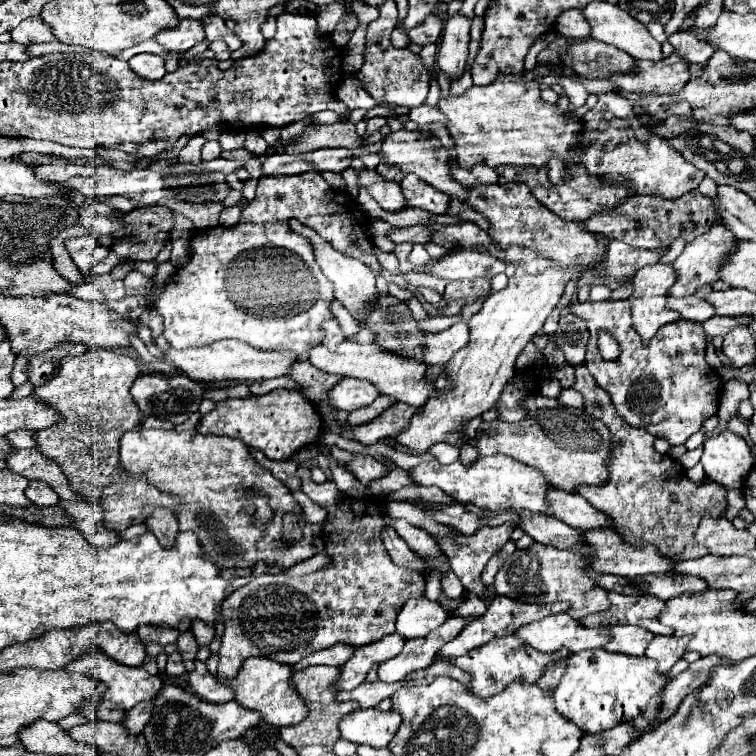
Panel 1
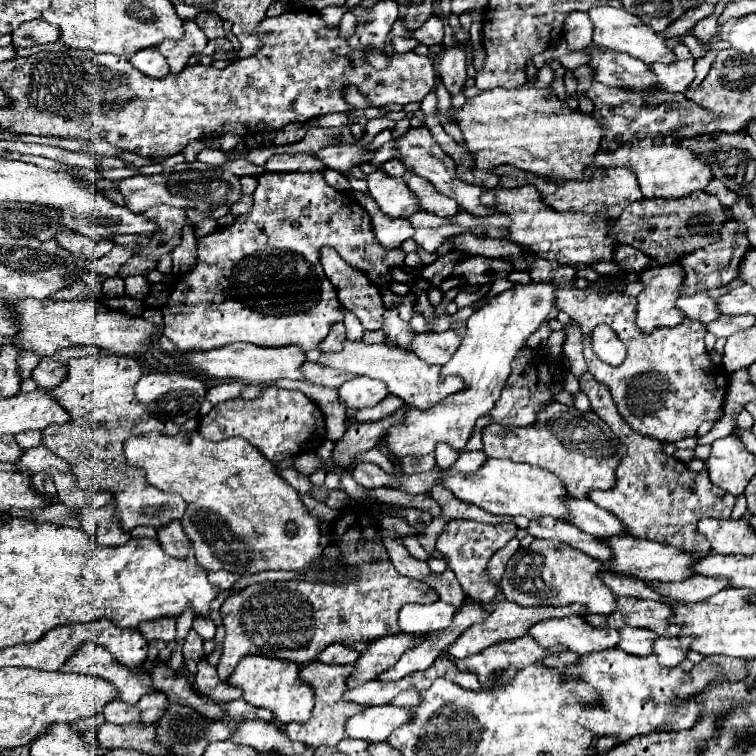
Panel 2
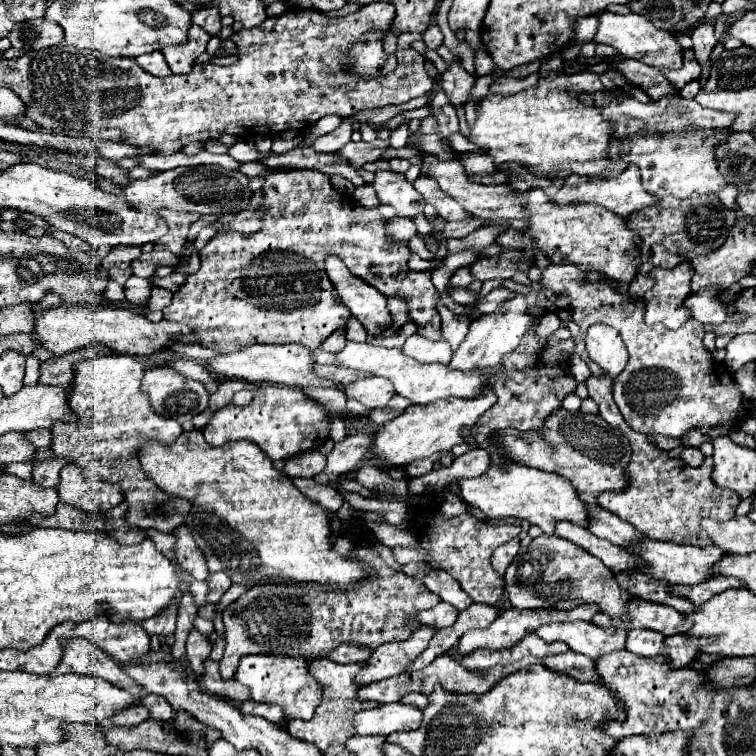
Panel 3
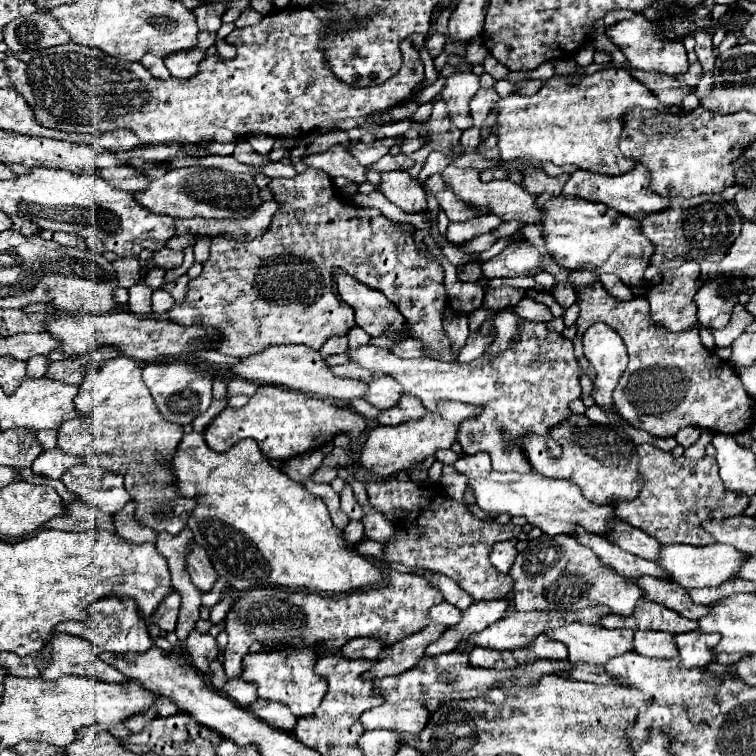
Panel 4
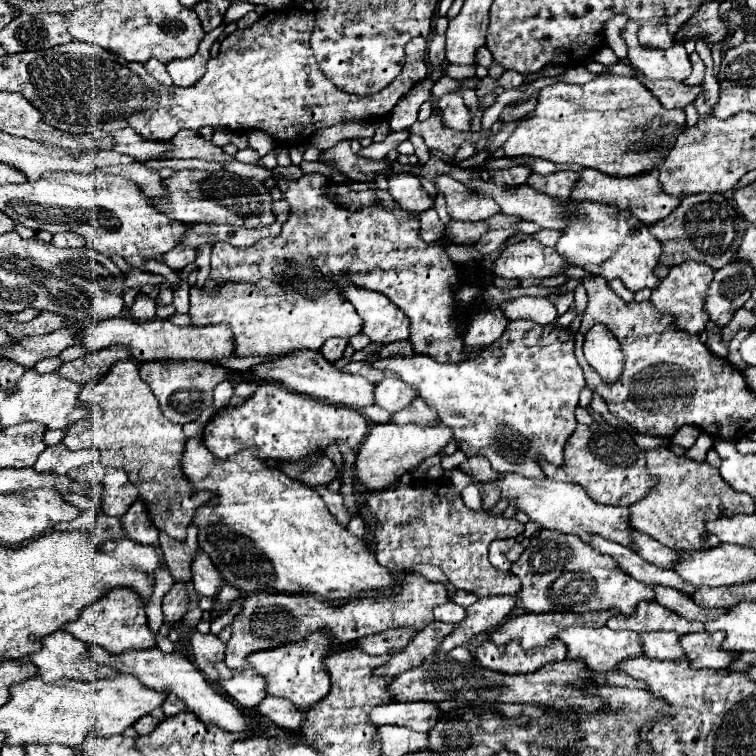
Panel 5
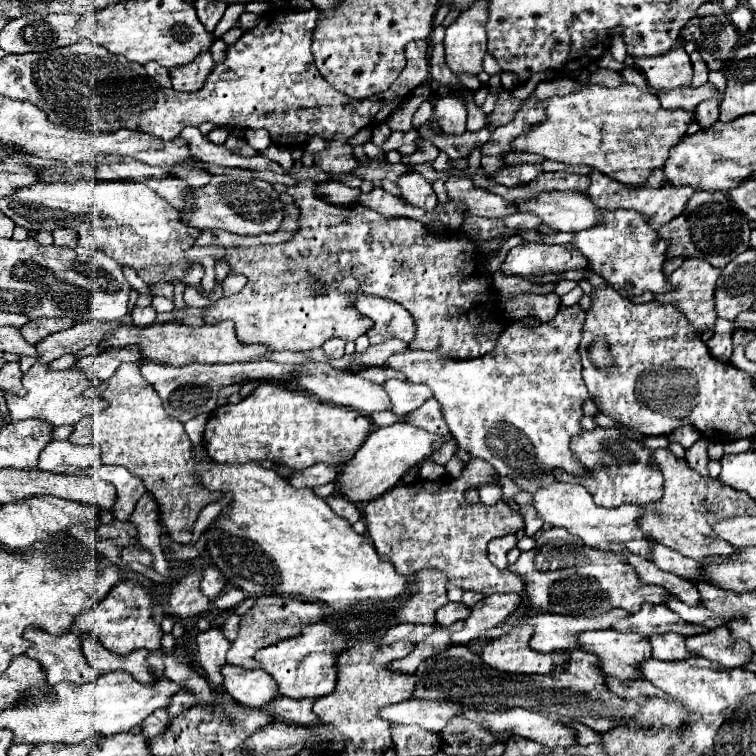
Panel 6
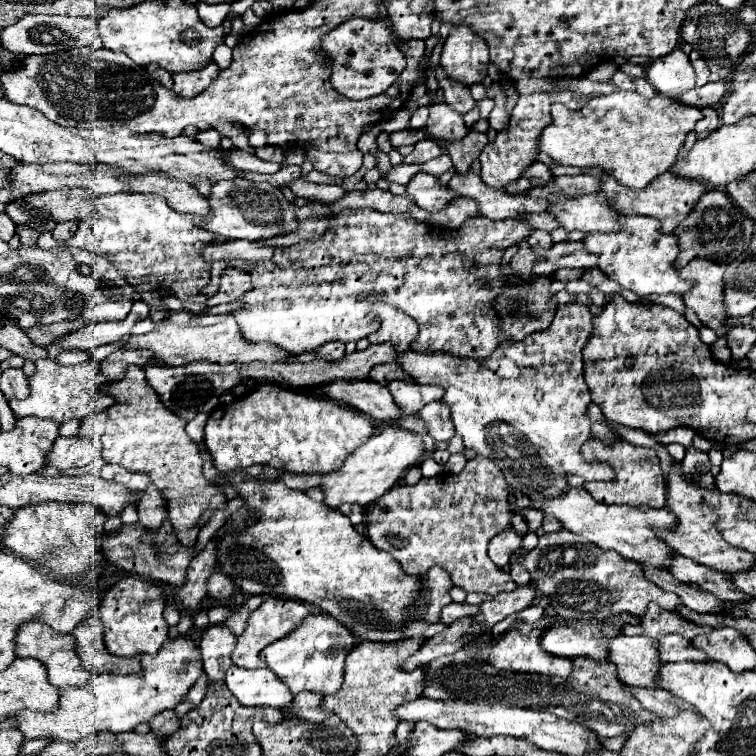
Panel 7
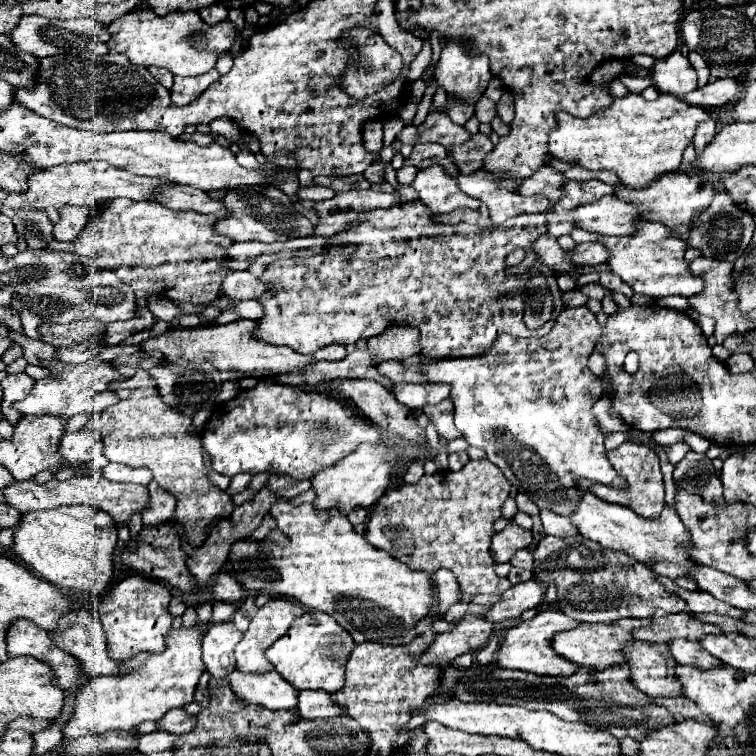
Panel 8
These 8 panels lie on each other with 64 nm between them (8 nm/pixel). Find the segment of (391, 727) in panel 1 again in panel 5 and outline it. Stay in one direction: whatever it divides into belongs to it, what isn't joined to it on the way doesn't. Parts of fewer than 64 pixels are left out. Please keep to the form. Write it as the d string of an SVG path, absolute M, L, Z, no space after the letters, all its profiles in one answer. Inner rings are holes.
M388 702L370 710L368 720L374 726L404 726L416 732L428 732L440 712L432 702Z

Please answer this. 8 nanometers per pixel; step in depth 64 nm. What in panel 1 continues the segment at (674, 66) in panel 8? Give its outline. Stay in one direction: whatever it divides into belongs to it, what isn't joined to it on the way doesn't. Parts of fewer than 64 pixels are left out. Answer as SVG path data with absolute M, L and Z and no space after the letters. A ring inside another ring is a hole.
M590 2L586 8L580 10L582 16L586 18L586 22L592 28L592 38L604 42L604 44L612 44L620 50L624 50L626 54L630 54L632 58L638 60L660 60L662 58L662 50L660 50L660 42L656 42L648 30L632 16L628 16L628 12L624 12L622 8L618 8L616 4L610 2Z

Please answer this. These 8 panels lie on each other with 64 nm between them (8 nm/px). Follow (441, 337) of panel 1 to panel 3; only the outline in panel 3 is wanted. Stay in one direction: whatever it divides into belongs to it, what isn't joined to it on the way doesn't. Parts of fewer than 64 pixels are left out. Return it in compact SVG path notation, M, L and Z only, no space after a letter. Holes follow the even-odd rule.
M412 334L402 352L406 352L406 356L412 356L420 362L440 362L440 364L448 364L450 356L452 356L452 346L446 338L440 340L428 340L422 334Z

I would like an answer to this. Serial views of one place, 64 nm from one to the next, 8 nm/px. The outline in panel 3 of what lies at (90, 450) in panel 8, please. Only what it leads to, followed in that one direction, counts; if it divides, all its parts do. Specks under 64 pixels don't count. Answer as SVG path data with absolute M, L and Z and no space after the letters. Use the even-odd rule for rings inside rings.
M56 458L56 460L52 460L52 462L44 462L44 464L36 464L34 466L34 482L36 484L40 484L40 486L44 486L44 488L56 488L56 484L58 484L58 472L60 472L60 468L66 464L68 460L64 460L64 458Z

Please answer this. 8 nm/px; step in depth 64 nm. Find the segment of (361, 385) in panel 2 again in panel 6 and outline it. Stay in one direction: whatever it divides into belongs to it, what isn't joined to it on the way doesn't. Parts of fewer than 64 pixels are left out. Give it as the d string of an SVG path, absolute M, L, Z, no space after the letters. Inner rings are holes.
M398 378L384 382L382 388L390 398L390 406L392 406L390 410L396 412L398 416L406 416L408 412L420 408L420 404L424 404L424 400L428 400L432 396L428 392L428 388L406 382L406 380L398 380Z

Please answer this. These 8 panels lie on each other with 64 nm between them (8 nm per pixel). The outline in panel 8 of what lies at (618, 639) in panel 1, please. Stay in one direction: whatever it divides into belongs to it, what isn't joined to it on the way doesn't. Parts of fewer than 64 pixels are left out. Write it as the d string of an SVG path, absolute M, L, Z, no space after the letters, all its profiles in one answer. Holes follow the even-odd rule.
M686 638L670 640L668 650L678 664L692 664L698 668L712 668L714 664L720 664L720 660L704 652L704 648L700 648L696 640L686 640Z

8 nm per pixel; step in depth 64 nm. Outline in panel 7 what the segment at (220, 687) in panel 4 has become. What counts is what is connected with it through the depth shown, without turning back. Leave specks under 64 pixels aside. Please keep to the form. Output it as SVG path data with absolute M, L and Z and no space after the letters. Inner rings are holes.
M230 666L226 672L228 690L240 700L242 706L272 706L288 708L292 694L268 668L244 670Z

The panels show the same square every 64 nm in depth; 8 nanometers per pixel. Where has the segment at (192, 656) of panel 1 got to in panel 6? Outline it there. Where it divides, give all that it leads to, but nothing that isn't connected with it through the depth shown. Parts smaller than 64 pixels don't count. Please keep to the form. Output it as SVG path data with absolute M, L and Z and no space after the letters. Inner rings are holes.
M210 628L208 632L200 632L196 638L196 652L198 652L198 666L206 674L212 686L220 686L222 674L220 666L226 664L226 652L230 642L224 638L220 628Z

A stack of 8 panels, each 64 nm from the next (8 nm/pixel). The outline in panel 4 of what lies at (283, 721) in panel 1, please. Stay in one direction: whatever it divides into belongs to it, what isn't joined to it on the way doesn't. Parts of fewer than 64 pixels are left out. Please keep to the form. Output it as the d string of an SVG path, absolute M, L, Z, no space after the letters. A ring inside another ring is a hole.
M292 650L292 652L260 652L252 656L244 656L242 664L242 680L256 684L258 698L264 700L276 700L286 704L296 718L310 716L322 702L326 684L312 672L312 664L316 662L318 652L316 650Z

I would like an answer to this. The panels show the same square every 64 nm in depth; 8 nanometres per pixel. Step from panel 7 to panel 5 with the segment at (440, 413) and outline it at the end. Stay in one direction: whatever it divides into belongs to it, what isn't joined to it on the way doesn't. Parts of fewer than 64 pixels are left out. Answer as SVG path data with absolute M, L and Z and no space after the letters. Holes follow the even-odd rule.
M416 396L408 408L394 412L390 422L402 426L402 424L408 424L408 422L416 422L416 424L436 424L436 420L438 420L436 412L432 412L432 408L428 408L424 404L424 400L420 400L420 396Z

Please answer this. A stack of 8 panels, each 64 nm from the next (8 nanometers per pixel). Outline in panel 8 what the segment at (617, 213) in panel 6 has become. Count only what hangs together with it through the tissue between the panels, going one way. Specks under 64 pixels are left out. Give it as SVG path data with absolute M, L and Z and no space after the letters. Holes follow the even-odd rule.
M636 220L634 222L636 232L632 236L600 236L598 242L606 246L610 252L610 258L606 260L610 272L618 274L636 294L662 298L670 294L678 296L692 296L704 288L704 282L700 282L696 276L692 276L688 264L684 262L686 244L680 238L670 236L670 230L660 222L650 220Z

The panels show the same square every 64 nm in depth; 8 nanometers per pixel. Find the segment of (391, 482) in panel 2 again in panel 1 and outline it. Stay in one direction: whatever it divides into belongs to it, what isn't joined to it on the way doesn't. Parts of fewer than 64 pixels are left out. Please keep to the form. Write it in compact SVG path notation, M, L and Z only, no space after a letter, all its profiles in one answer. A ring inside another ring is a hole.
M360 454L354 456L354 460L348 464L348 468L362 484L368 484L370 480L382 478L388 472L388 464L382 464L372 456L360 456Z

